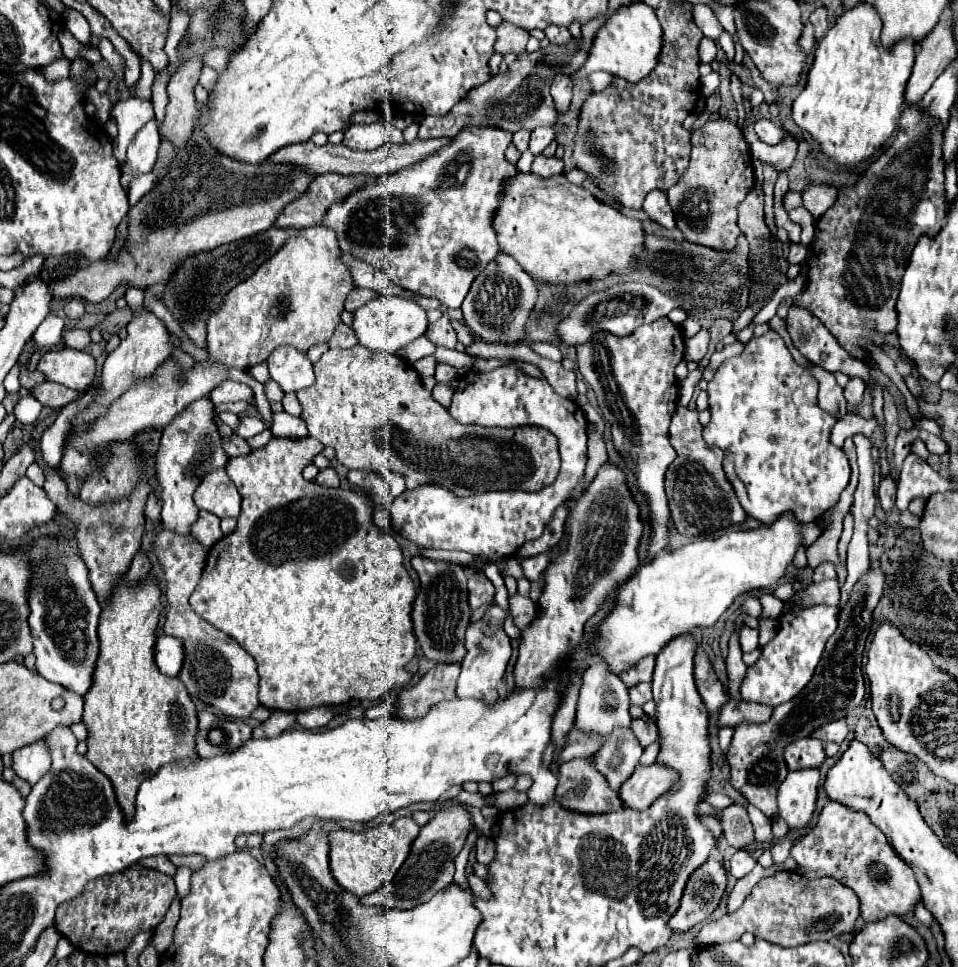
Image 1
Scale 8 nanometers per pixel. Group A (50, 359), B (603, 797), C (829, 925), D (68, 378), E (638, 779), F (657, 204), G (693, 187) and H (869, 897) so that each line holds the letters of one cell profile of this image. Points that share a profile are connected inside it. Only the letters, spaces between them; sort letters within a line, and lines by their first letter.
A D
B
C
E
F
G
H

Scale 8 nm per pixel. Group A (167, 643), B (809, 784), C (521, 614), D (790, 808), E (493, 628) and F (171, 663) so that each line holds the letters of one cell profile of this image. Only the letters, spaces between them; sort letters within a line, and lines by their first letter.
A F
B D
C
E

